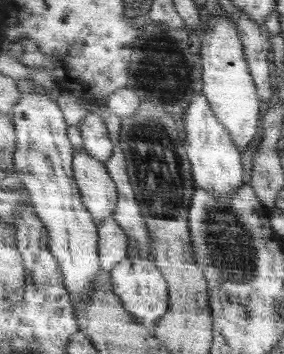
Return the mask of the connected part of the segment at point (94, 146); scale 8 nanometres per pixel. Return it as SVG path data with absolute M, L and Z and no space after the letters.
M89 113L81 121L80 130L84 139L84 149L95 158L109 162L116 149L115 142L111 140L109 128L99 113Z

